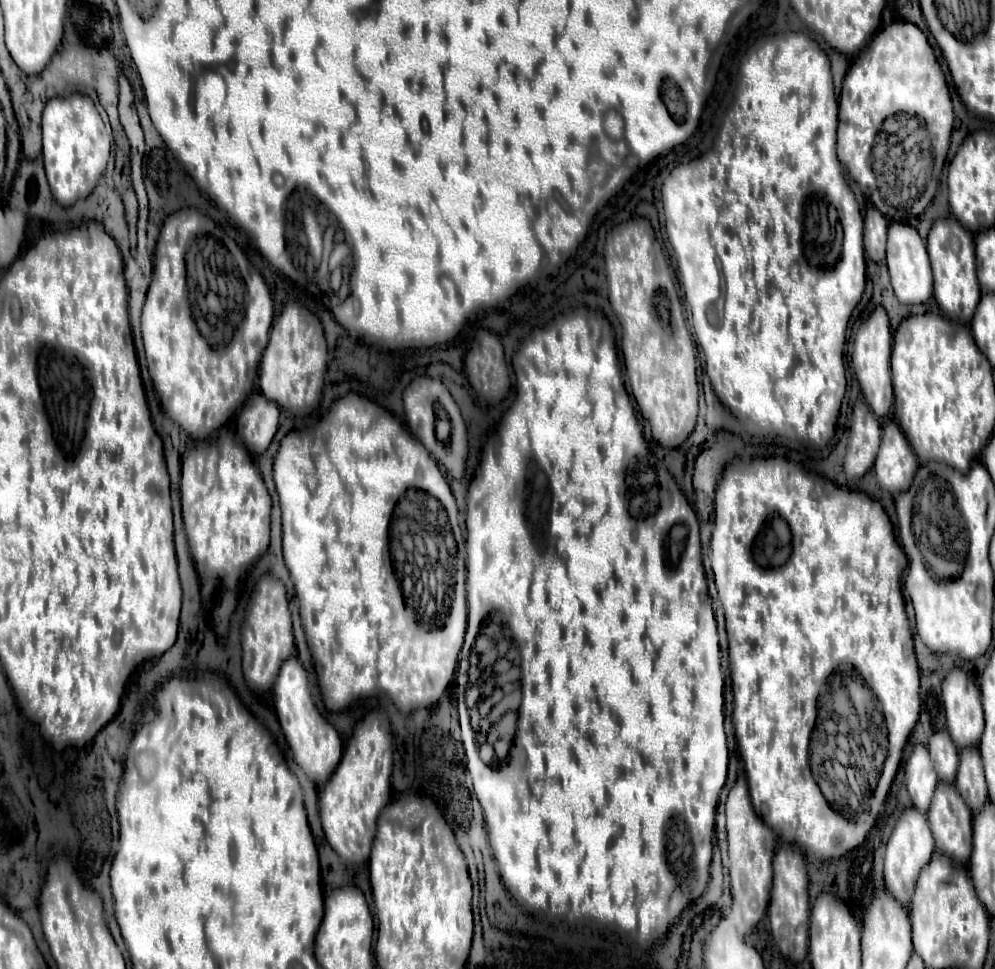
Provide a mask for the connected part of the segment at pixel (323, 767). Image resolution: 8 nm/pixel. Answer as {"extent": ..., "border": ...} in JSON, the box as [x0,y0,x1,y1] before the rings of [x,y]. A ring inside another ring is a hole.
{"extent":[274,656,342,784],"border":[[[290,656],[284,662],[284,668],[280,668],[280,676],[276,678],[276,684],[274,684],[274,706],[276,706],[276,714],[278,714],[280,726],[284,730],[284,736],[294,752],[294,760],[302,766],[306,776],[318,784],[340,762],[342,740],[340,740],[336,728],[320,714],[320,710],[312,698],[308,672],[302,666],[298,656]]]}

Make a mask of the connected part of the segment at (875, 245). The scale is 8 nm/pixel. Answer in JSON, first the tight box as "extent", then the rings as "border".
{"extent":[864,206,888,262],"border":[[[868,206],[866,218],[864,218],[864,250],[866,250],[866,256],[874,262],[884,260],[886,230],[888,230],[888,220],[882,216],[882,212],[874,206]]]}

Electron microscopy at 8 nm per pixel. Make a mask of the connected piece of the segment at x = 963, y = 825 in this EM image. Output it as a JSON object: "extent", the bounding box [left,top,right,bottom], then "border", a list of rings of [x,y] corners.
{"extent":[928,782,972,864],"border":[[[938,782],[928,810],[928,822],[936,840],[936,850],[952,856],[960,864],[966,864],[972,850],[972,812],[952,782]]]}

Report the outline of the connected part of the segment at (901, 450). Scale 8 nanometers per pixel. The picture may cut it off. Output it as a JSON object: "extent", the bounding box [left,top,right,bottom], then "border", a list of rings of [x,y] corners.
{"extent":[874,414,918,494],"border":[[[892,414],[884,420],[882,444],[876,456],[874,470],[880,486],[890,494],[900,494],[902,490],[908,490],[914,472],[918,470],[918,456],[914,454],[900,424],[894,420]]]}

